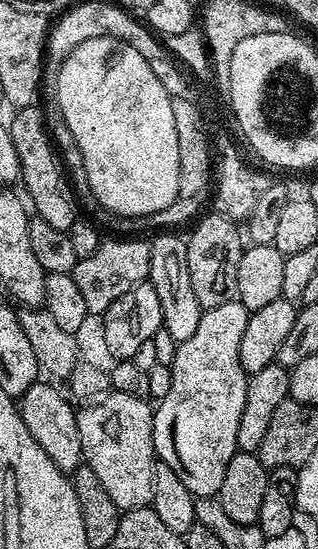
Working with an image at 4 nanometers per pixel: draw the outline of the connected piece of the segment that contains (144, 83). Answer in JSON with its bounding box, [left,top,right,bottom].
[55,37,179,217]

